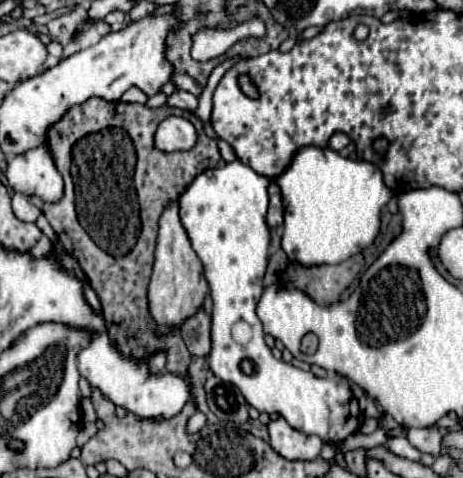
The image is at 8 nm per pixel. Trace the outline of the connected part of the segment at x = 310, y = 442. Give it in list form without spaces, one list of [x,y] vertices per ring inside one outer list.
[[[282,417],[268,423],[270,445],[276,453],[284,459],[298,459],[298,461],[312,461],[320,455],[324,441],[316,435],[304,435],[292,429]]]

